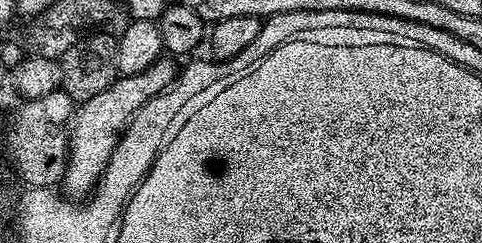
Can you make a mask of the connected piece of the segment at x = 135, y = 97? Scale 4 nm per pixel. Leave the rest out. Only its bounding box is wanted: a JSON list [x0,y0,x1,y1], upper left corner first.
[61,56,180,196]

